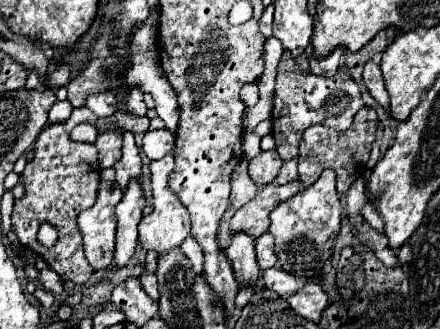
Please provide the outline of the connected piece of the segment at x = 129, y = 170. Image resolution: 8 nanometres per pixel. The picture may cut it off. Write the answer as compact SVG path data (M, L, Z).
M124 131L122 137L124 137L122 157L114 165L114 169L116 169L116 181L120 183L122 190L125 190L132 179L138 179L142 175L142 159L140 159L138 147L134 143L134 133Z

